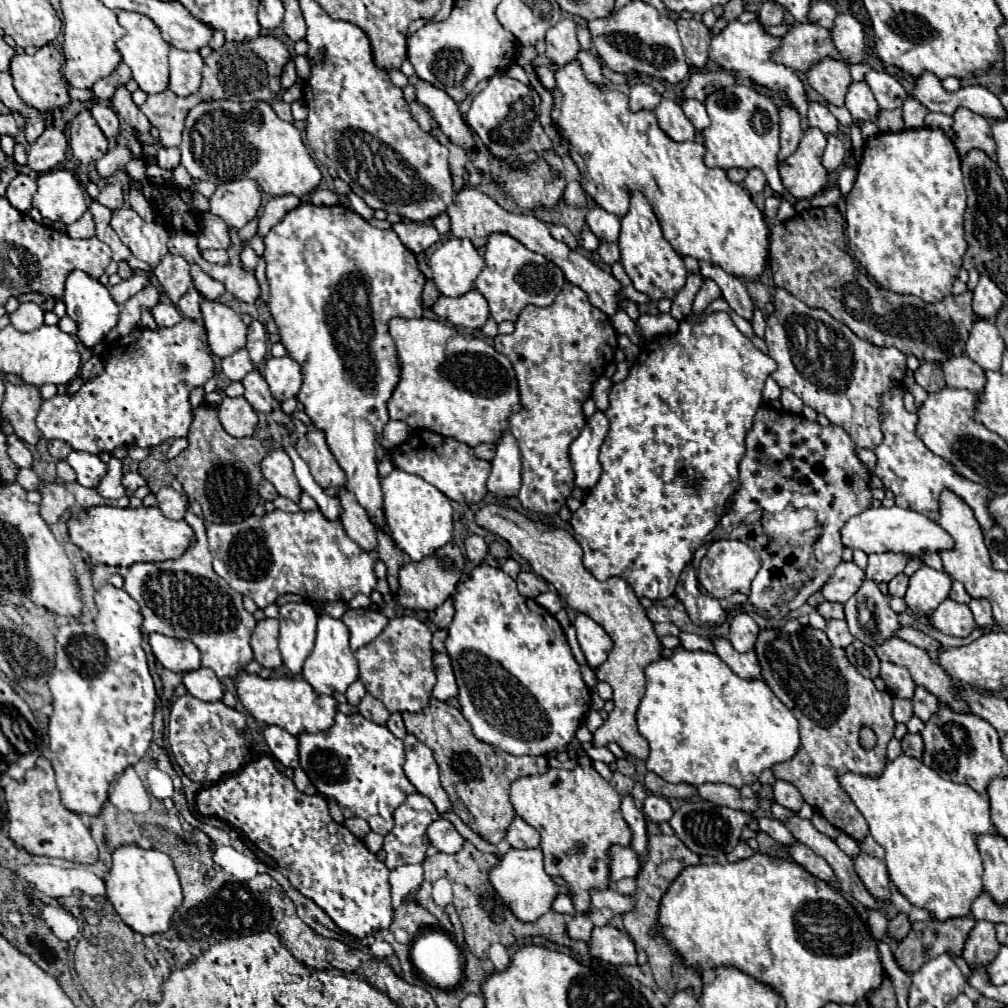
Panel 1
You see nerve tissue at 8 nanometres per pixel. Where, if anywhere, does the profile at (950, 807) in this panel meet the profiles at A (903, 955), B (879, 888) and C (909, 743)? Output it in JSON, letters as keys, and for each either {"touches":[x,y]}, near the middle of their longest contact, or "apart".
{"A":{"touches":[950,917]},"B":{"touches":[887,872]},"C":{"touches":[911,756]}}

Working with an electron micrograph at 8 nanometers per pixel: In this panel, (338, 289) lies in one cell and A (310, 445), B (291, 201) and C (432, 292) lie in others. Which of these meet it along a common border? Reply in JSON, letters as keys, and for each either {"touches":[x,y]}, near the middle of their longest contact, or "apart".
{"A":{"touches":[332,453]},"B":{"touches":[281,219]},"C":{"touches":[421,294]}}

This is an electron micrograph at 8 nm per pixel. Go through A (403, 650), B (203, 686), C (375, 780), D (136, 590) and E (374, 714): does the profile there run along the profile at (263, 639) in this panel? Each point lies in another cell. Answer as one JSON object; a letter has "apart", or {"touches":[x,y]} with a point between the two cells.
{"A":"apart","B":"apart","C":"apart","D":{"touches":[250,641]},"E":"apart"}

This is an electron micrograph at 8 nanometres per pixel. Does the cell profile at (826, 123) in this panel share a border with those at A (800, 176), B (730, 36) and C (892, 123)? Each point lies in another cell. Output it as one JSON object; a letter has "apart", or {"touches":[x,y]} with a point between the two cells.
{"A":{"touches":[818,128]},"B":{"touches":[806,113]},"C":"apart"}

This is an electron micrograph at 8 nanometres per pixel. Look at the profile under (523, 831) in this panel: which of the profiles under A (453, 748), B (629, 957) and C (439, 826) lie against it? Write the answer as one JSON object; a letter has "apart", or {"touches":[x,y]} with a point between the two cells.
{"A":{"touches":[508,826]},"B":"apart","C":"apart"}

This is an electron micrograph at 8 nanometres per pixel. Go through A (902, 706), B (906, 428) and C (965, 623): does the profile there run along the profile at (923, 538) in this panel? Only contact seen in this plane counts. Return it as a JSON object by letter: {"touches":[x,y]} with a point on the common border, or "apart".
{"A":"apart","B":{"touches":[913,510]},"C":"apart"}

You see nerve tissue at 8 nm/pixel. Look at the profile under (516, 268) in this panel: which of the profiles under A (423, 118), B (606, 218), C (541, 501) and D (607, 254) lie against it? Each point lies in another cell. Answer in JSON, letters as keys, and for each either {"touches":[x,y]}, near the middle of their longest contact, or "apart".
{"A":"apart","B":"apart","C":{"touches":[541,306]},"D":"apart"}

